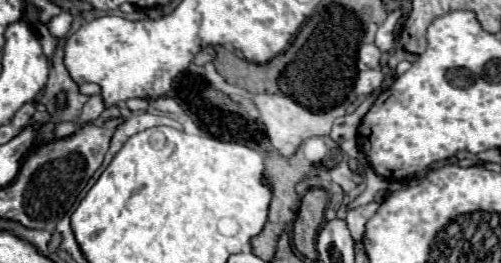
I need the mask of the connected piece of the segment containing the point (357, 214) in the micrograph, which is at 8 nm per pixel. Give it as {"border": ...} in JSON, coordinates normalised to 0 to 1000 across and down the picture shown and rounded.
{"border":[[[737,768],[737,776],[729,776],[729,783],[713,783],[713,791],[697,798],[697,814],[693,814],[693,852],[697,852],[697,875],[701,875],[705,913],[721,913],[721,905],[725,905],[729,852],[733,852],[733,837],[752,806],[752,791],[756,791],[752,768]]]}

